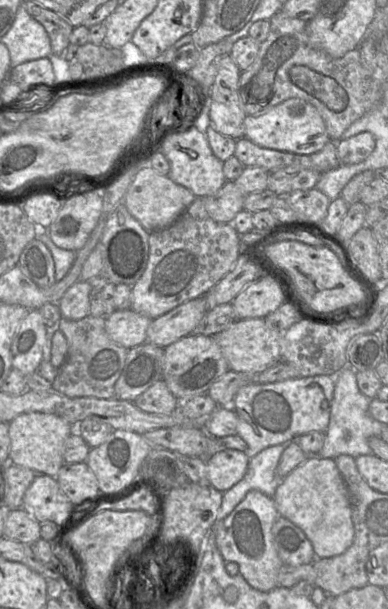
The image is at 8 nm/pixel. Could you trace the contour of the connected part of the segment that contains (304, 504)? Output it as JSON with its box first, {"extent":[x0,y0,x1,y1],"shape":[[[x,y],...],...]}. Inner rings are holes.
{"extent":[273,454,353,558],"shape":[[[318,454],[307,456],[304,462],[279,482],[273,499],[278,514],[293,522],[305,533],[313,546],[316,558],[331,558],[342,554],[353,542],[351,502],[346,484],[334,459],[321,458]]]}

